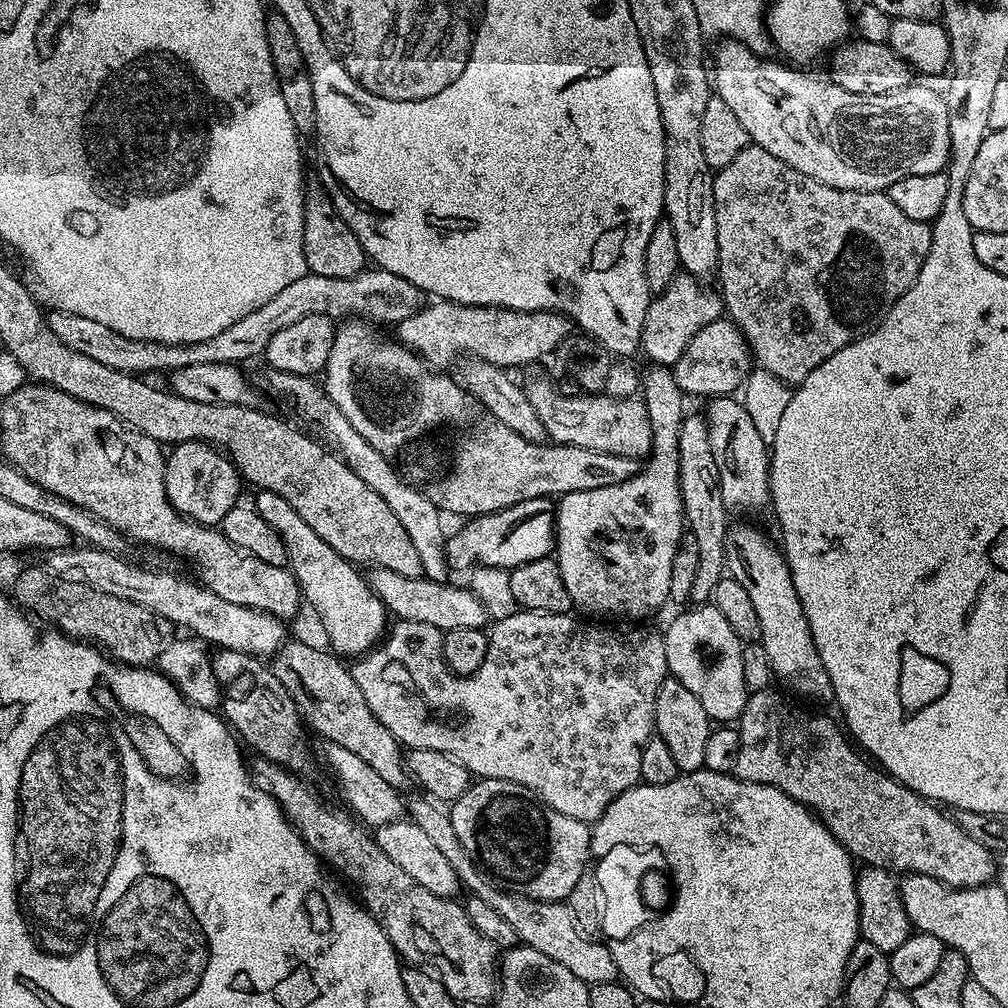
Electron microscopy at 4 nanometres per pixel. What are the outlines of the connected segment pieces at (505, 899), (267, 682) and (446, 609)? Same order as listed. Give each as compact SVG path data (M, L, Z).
M416 794L413 800L409 799L406 804L407 815L418 826L422 826L422 831L430 837L430 842L434 842L434 847L450 861L450 866L454 866L454 874L460 876L461 885L465 889L469 888L467 891L471 895L486 902L486 906L494 906L494 910L498 910L498 914L502 914L502 918L506 918L506 922L514 926L516 939L523 947L538 950L541 954L546 954L546 958L554 958L554 962L562 962L562 966L566 966L570 974L589 986L617 979L611 947L599 939L581 934L576 929L576 919L567 903L558 900L531 900L528 896L521 896L519 892L497 886L462 846L458 833L454 831L451 815L440 808L443 807L439 803L420 794Z
M229 648L215 653L214 667L216 681L220 683L222 716L233 733L245 745L248 743L257 757L279 764L293 774L304 774L312 764L312 756L314 760L313 749L312 752L308 749L306 723L294 698L290 698L286 686L278 682L271 667L261 657Z
M373 567L369 572L372 573L367 573L367 584L396 620L427 622L442 634L458 630L458 626L484 628L489 623L490 617L486 606L482 606L482 602L474 595L471 587L455 588L452 582L430 581L423 575L394 574L394 570L385 568Z

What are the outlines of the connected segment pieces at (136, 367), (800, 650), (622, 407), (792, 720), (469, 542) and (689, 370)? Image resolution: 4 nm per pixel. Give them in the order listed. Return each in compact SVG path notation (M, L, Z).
M368 266L357 276L350 278L322 278L322 274L307 271L302 278L290 282L290 286L274 294L274 298L270 298L266 306L250 310L246 318L238 318L234 326L226 326L226 330L214 334L214 338L206 338L206 342L163 344L135 340L118 334L118 330L110 330L110 326L102 326L102 322L94 322L90 318L82 318L82 314L69 312L52 310L47 313L46 319L50 330L63 344L70 346L70 350L86 354L86 358L94 358L94 362L102 362L102 366L133 374L171 374L182 370L182 366L199 366L206 362L243 365L244 360L252 360L255 356L263 357L270 346L270 338L274 338L278 330L286 330L286 326L298 322L298 318L306 318L310 314L330 316L336 322L353 316L376 326L398 326L406 318L419 312L425 303L425 293L414 286L414 282L406 282L406 278L398 278L398 274L390 274L390 270L385 268Z
M740 524L737 528L735 525L728 534L727 571L735 580L742 582L754 610L758 613L758 643L764 647L770 658L773 677L777 681L781 680L785 689L793 688L800 696L827 701L832 695L832 687L826 674L826 666L822 666L822 658L814 646L810 622L806 622L798 590L794 590L792 585L792 571L788 568L788 561L784 559L783 551L774 540L773 544L766 533L759 532L748 524Z
M536 380L527 385L526 391L538 418L544 423L545 433L557 444L570 446L586 446L586 450L602 450L606 454L622 454L644 458L652 451L652 431L650 430L650 414L646 414L643 399L629 398L618 400L607 394L575 394L563 396L548 380Z
M769 686L761 692L751 693L738 718L740 749L734 773L738 779L780 788L790 794L790 798L809 805L820 821L840 839L846 851L857 861L864 860L860 862L865 865L887 868L896 874L917 872L938 878L938 882L949 884L951 888L977 888L997 875L998 860L994 853L982 846L982 842L970 838L970 834L966 834L966 830L962 830L958 821L943 807L925 800L914 790L899 784L887 772L869 763L849 743L845 729L837 721L836 725L828 716L815 716L791 704L784 700L783 691L775 692L774 689Z
M517 504L491 512L485 516L473 516L459 529L460 540L456 548L464 556L480 556L480 566L511 570L520 564L541 560L553 551L556 539L556 514L554 508L519 508Z
M721 318L710 322L710 326L702 326L702 330L698 330L698 334L690 338L690 346L682 350L682 358L678 358L670 375L676 379L680 391L689 397L711 398L735 393L735 388L747 381L748 373L753 367L754 357L740 327L730 318Z

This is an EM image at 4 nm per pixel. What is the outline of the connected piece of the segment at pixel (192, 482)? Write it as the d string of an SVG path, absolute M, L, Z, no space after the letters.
M191 440L175 445L164 461L164 481L168 500L176 511L197 524L218 526L241 499L242 477L232 465L232 457L212 444Z

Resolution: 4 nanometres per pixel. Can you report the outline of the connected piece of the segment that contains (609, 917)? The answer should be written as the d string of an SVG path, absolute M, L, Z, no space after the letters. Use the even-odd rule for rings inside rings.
M613 843L607 849L608 853L594 864L594 871L598 878L598 886L602 886L602 898L606 902L606 910L602 910L602 926L600 931L605 941L625 940L630 938L640 928L645 928L654 918L652 907L656 904L656 899L660 896L664 884L660 881L659 872L663 871L663 859L659 852L655 850L645 850L635 844Z

